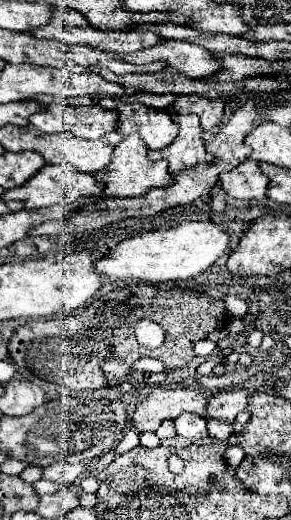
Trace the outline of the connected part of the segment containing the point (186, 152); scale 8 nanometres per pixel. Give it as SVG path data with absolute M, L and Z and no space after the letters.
M180 114L178 124L180 124L180 132L170 146L166 146L164 150L148 152L148 158L152 162L168 160L168 170L172 174L186 170L190 166L196 166L200 162L206 162L206 158L208 158L208 154L204 150L200 120L192 114Z

